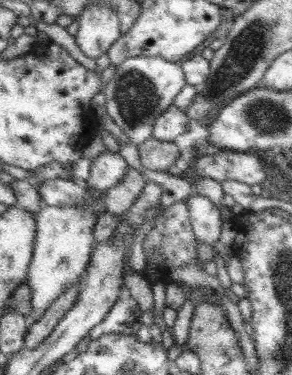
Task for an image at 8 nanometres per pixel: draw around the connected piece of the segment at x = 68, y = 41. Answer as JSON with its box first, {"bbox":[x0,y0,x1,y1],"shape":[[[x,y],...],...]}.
{"bbox":[32,16,99,71],"shape":[[[33,16],[34,27],[32,30],[42,31],[47,34],[47,37],[50,39],[51,46],[57,45],[61,46],[63,49],[69,52],[71,57],[74,57],[79,64],[82,64],[86,69],[98,71],[99,67],[96,64],[96,59],[91,59],[91,57],[87,57],[79,46],[77,45],[76,39],[74,36],[71,36],[66,27],[62,27],[61,25],[45,23],[41,16],[34,17]]]}

